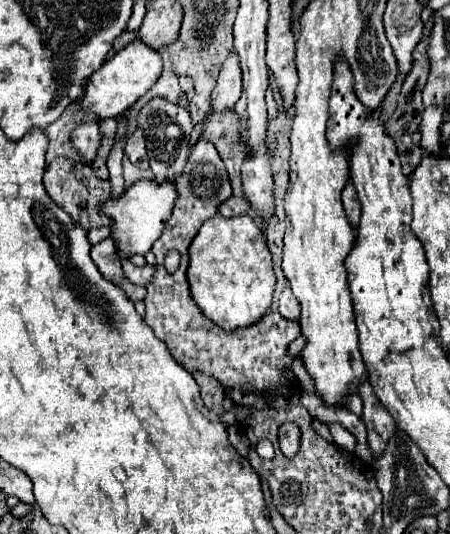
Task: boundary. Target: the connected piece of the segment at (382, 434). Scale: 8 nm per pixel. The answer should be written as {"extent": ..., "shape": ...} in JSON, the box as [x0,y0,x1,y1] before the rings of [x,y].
{"extent":[358,378,398,458],"shape":[[[366,378],[358,384],[358,394],[364,404],[360,418],[368,430],[368,448],[378,458],[384,452],[390,436],[394,436],[398,432],[398,426],[392,420],[392,416],[386,412],[386,408],[378,402],[378,398],[374,396],[374,390]]]}

